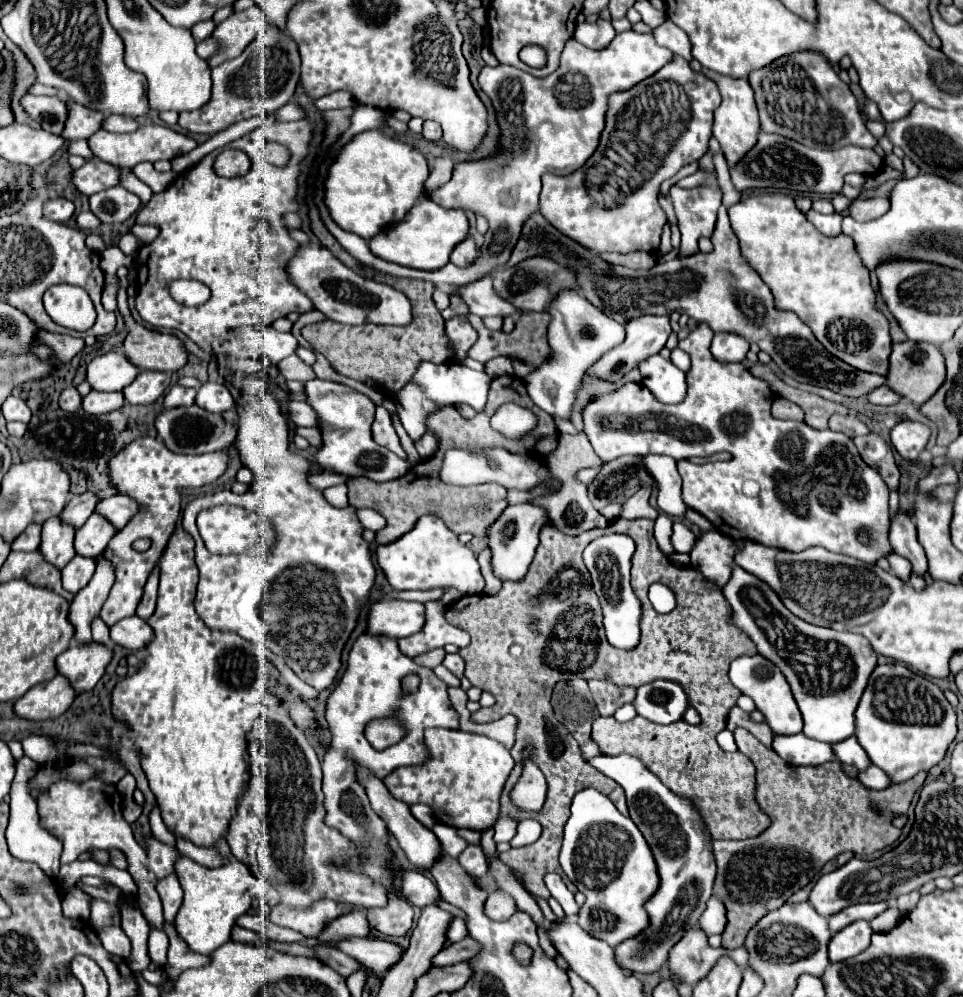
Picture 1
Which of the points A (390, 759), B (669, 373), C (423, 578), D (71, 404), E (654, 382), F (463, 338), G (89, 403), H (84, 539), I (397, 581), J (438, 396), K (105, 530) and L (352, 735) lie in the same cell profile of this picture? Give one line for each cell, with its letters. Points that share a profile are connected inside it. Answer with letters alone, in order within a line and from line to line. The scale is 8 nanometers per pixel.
A L
B E
C I
D
F
G
H K
J

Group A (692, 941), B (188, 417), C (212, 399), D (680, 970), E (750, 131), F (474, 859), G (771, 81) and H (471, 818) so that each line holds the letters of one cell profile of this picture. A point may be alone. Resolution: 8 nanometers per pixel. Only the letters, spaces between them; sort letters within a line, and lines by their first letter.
A D
B
C
E
F
G
H

